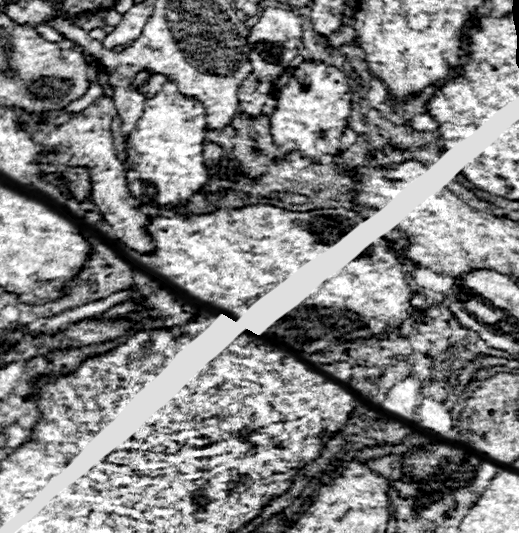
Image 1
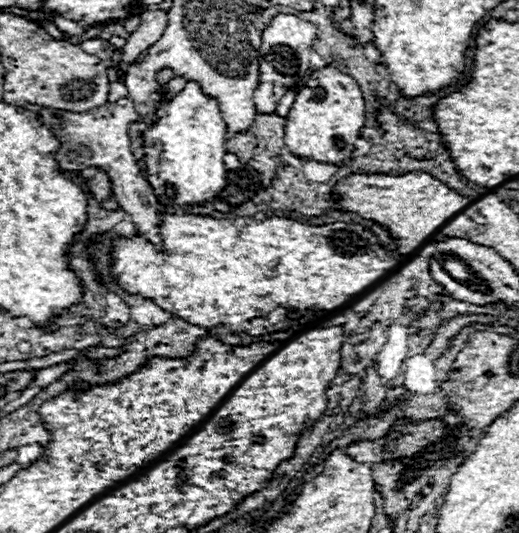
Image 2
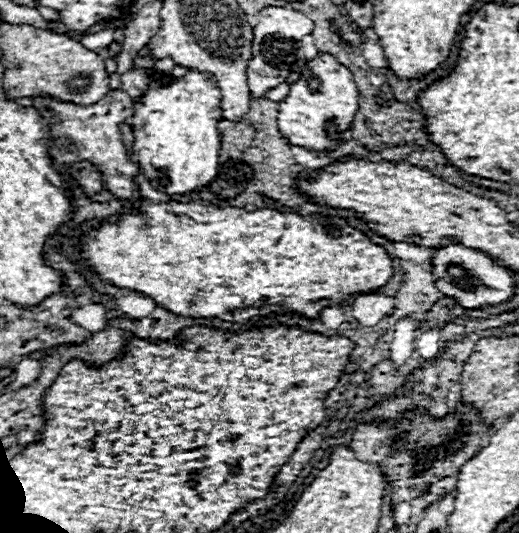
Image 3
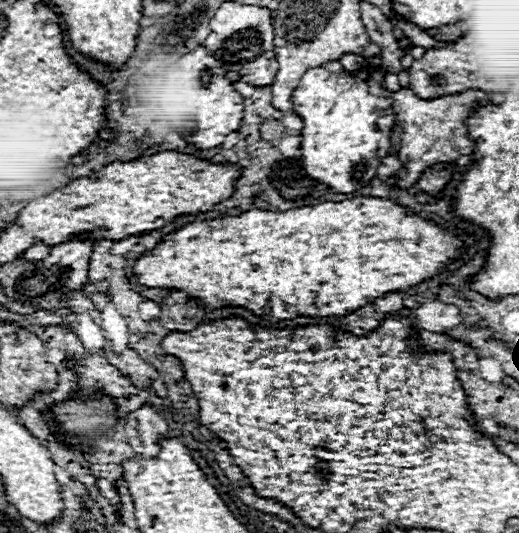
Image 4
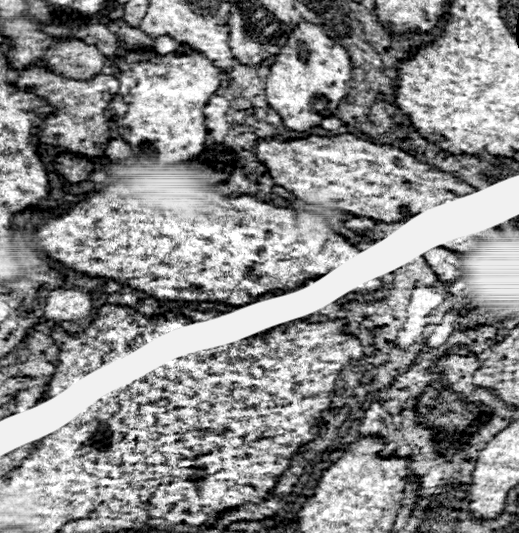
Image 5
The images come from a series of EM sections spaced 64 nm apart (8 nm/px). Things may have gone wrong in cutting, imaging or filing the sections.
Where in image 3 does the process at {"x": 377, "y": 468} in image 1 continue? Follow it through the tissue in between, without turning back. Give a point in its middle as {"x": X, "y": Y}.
{"x": 371, "y": 442}

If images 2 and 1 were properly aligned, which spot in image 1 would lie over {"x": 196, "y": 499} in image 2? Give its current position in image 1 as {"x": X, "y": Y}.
{"x": 215, "y": 510}

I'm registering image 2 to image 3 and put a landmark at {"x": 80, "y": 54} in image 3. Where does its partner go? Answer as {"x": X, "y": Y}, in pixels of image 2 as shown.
{"x": 83, "y": 58}

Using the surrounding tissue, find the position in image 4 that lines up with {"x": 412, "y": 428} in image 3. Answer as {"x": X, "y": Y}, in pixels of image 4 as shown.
{"x": 106, "y": 428}

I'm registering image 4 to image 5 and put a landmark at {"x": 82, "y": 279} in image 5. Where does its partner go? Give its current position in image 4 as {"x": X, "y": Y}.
{"x": 431, "y": 289}

